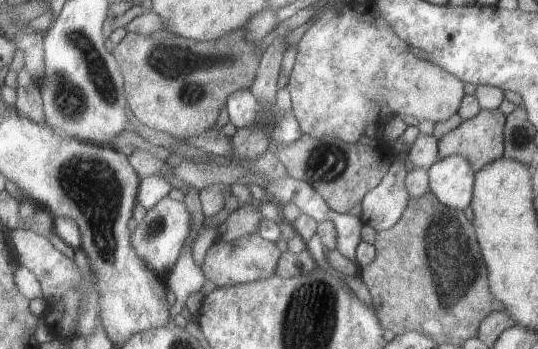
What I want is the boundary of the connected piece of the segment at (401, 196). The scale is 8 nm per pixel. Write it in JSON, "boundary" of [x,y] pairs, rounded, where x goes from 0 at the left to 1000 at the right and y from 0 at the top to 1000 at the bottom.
{"boundary":[[[743,438],[732,444],[708,524],[675,567],[667,628],[701,668],[730,650],[751,613],[760,576],[753,530],[757,490],[753,467],[742,453],[747,447]]]}

